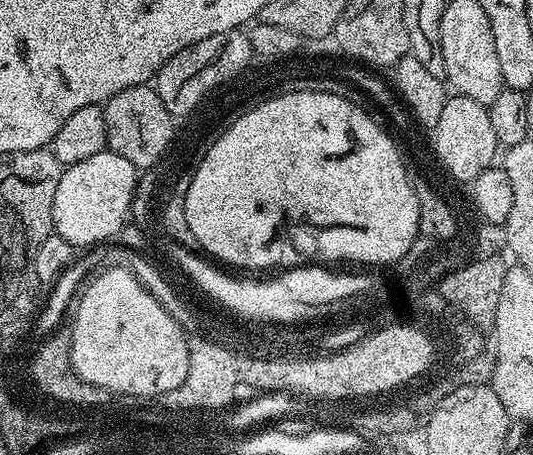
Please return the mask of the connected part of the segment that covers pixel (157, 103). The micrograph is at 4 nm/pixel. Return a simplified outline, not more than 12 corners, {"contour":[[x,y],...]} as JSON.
{"contour":[[149,84],[103,103],[106,147],[155,165],[173,114]]}

